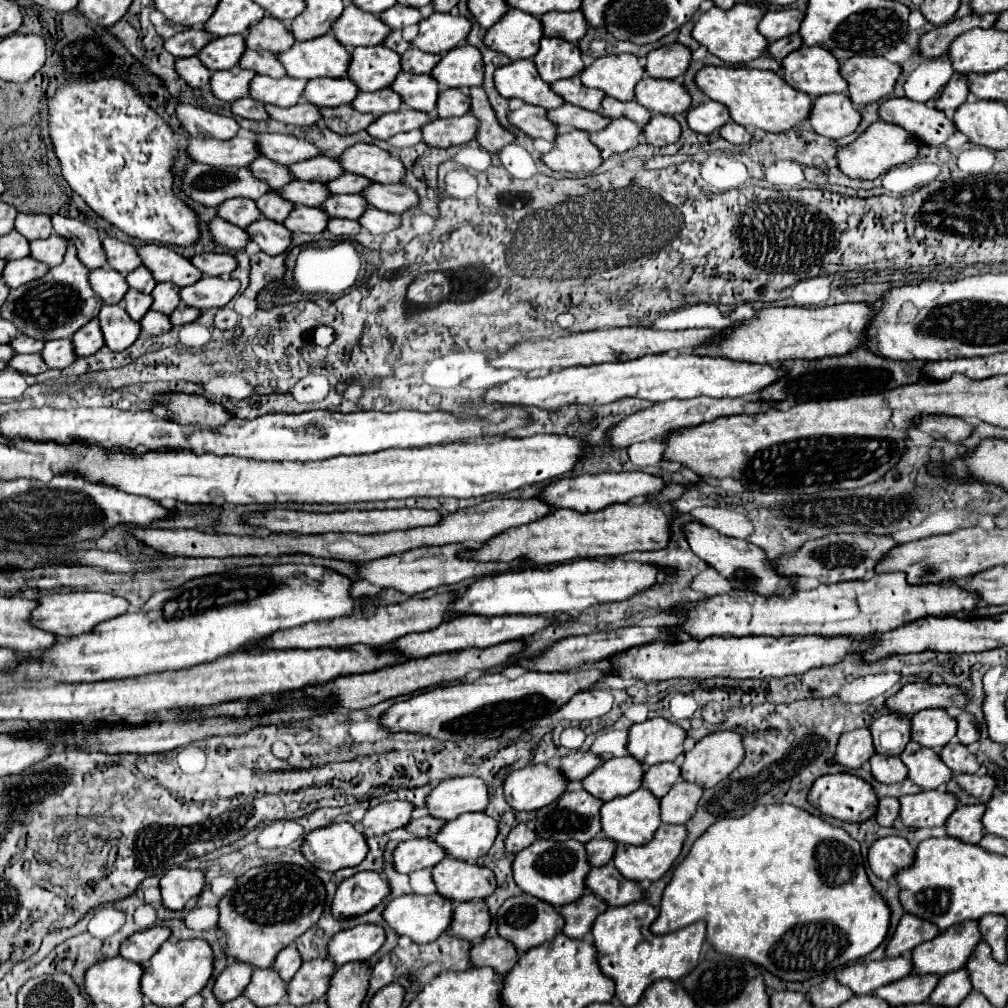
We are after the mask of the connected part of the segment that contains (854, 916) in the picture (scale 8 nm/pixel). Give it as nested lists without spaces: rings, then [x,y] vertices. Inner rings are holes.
[[[770,804],[770,806],[758,806],[758,808],[754,808],[752,812],[748,812],[746,816],[740,816],[740,818],[720,820],[716,826],[710,826],[704,832],[704,836],[700,836],[694,842],[694,848],[678,864],[670,884],[666,886],[664,896],[662,896],[662,904],[660,904],[660,916],[654,920],[650,930],[654,934],[668,934],[668,932],[684,928],[684,926],[688,926],[696,920],[706,920],[706,924],[708,924],[706,938],[718,952],[738,956],[738,958],[746,958],[754,964],[760,964],[782,980],[800,980],[802,982],[802,980],[810,980],[814,976],[828,976],[828,972],[836,972],[842,966],[846,966],[850,962],[856,962],[856,960],[864,958],[866,954],[870,954],[872,950],[876,950],[888,936],[890,906],[870,884],[868,874],[866,874],[866,866],[864,866],[864,858],[860,854],[860,844],[846,830],[842,830],[838,826],[832,826],[826,820],[822,820],[822,818],[802,810],[802,808],[796,808],[796,806],[790,806],[790,804]]]

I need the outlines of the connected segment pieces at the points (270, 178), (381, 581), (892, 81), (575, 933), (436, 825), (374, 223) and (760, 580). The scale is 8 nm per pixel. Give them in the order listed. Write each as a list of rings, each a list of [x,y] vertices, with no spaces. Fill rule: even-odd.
[[[260,156],[260,160],[254,160],[254,164],[250,164],[250,168],[254,168],[254,172],[258,172],[258,176],[262,176],[274,190],[284,188],[286,184],[296,180],[288,166],[278,164],[266,156]]]
[[[448,544],[448,546],[422,546],[422,548],[414,548],[402,554],[394,554],[394,556],[384,556],[378,560],[370,560],[370,562],[362,562],[356,566],[356,576],[358,580],[368,580],[370,584],[376,584],[380,588],[394,588],[402,594],[414,596],[414,594],[422,594],[426,590],[438,588],[438,586],[448,586],[448,584],[458,584],[466,578],[480,578],[486,574],[494,574],[494,572],[504,572],[510,568],[516,568],[522,562],[474,562],[474,560],[460,560],[458,552],[462,550],[462,546],[458,544]]]
[[[854,56],[842,62],[842,76],[848,80],[848,94],[856,106],[890,96],[900,74],[902,66],[882,56]]]
[[[592,892],[584,894],[582,900],[576,900],[574,904],[562,906],[560,914],[566,920],[562,934],[566,934],[570,938],[584,938],[590,932],[590,928],[594,924],[594,918],[598,918],[598,914],[604,912],[606,908],[608,908],[606,902],[600,900]]]
[[[424,816],[424,818],[410,820],[410,824],[406,826],[406,830],[410,830],[412,834],[416,834],[420,838],[434,838],[442,830],[444,824],[446,824],[444,820],[438,820],[434,816]]]
[[[368,208],[366,216],[362,216],[362,220],[358,220],[358,222],[370,234],[388,234],[388,232],[400,228],[400,216],[390,214],[390,212],[382,212],[376,208]]]
[[[696,520],[686,522],[682,532],[686,534],[686,542],[690,544],[692,552],[702,558],[704,562],[708,562],[712,568],[716,568],[724,578],[730,580],[732,588],[742,588],[742,590],[754,590],[760,594],[780,594],[786,588],[792,588],[792,584],[796,582],[796,578],[782,578],[776,574],[774,566],[768,564],[764,552],[760,548],[756,548],[754,544],[746,542],[746,540],[738,540],[738,538],[730,538],[720,534],[718,530],[704,526]]]

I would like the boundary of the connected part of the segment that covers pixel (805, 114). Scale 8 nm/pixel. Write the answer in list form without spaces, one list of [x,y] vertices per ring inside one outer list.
[[[706,66],[696,74],[696,84],[702,92],[728,106],[734,122],[748,130],[762,128],[766,132],[788,132],[806,122],[812,114],[812,96],[792,88],[780,74],[772,70],[752,70],[744,66]]]

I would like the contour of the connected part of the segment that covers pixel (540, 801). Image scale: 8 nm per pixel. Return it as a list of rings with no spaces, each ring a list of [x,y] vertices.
[[[534,764],[512,772],[504,782],[506,798],[514,810],[538,810],[568,790],[568,778],[554,764]]]

